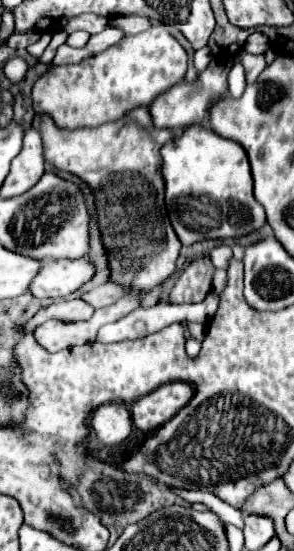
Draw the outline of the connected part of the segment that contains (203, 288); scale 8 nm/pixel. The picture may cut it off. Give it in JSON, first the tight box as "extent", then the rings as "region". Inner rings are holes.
{"extent":[169,258,213,302],"region":[[[209,258],[193,260],[185,272],[179,274],[169,300],[171,302],[201,302],[209,290],[211,290],[211,280],[213,280],[213,264]]]}

